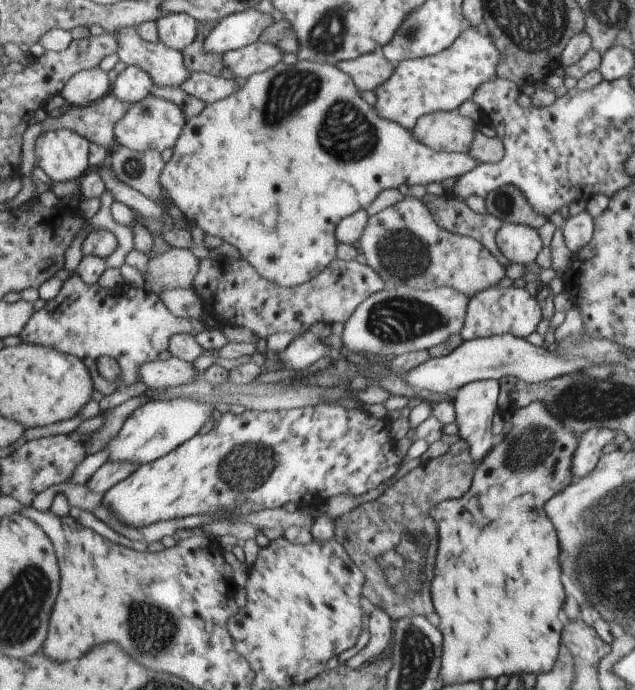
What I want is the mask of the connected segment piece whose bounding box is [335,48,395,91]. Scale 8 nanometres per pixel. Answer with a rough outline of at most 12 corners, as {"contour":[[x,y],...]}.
{"contour":[[381,48],[338,61],[360,90],[376,90],[395,66]]}

